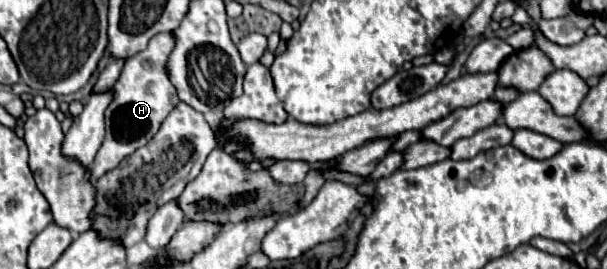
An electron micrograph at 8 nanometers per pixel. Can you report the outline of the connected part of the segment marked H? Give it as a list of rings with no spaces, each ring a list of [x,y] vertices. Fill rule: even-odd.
[[[158,33],[150,39],[148,47],[134,57],[126,59],[126,65],[116,81],[116,99],[106,109],[106,139],[94,159],[92,177],[100,179],[104,173],[116,169],[124,157],[144,147],[160,129],[168,113],[180,103],[176,87],[168,77],[168,53],[172,53],[172,33]]]

